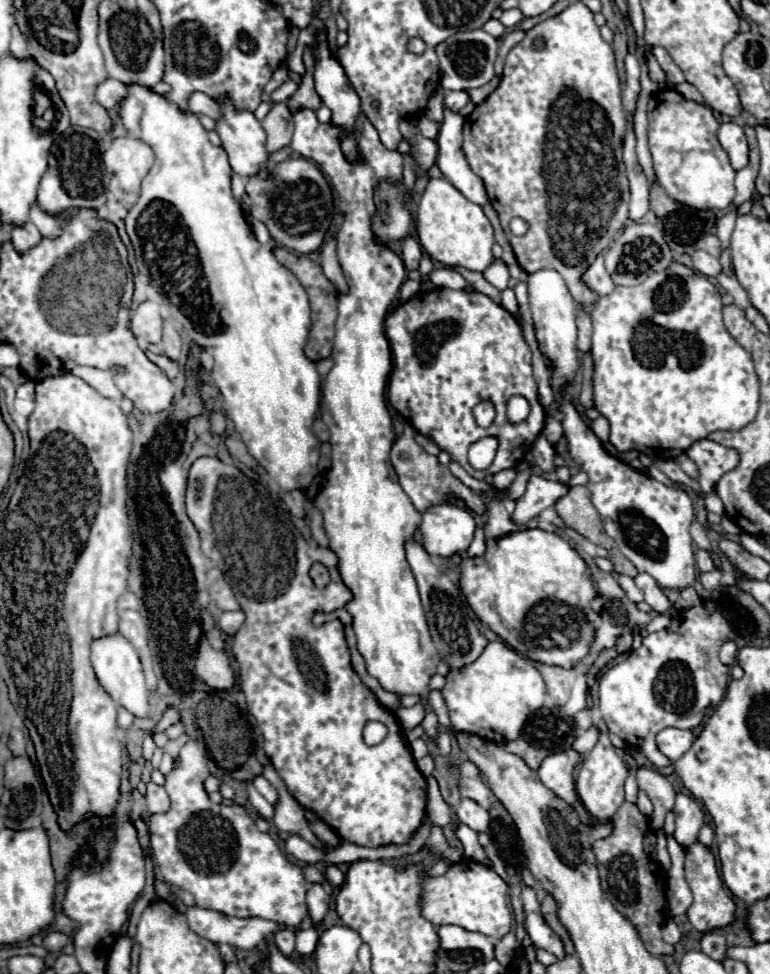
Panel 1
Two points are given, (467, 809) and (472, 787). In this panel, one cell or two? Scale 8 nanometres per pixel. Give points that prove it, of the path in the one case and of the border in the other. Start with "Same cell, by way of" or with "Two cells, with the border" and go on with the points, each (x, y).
Two cells, with the border (459, 798), (473, 799), (473, 801), (479, 803), (481, 807), (484, 807), (488, 810)

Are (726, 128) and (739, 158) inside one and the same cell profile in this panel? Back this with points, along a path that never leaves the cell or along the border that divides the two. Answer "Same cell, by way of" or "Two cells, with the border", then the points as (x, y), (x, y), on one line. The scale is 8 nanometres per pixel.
Same cell, by way of (733, 143)

